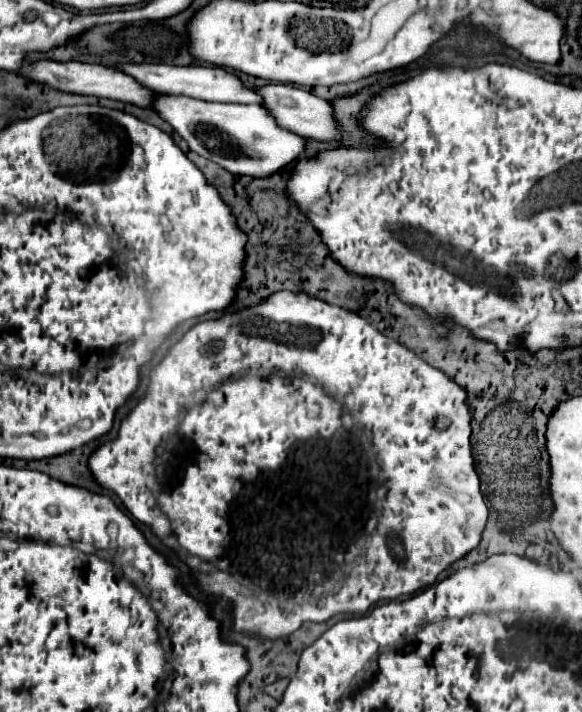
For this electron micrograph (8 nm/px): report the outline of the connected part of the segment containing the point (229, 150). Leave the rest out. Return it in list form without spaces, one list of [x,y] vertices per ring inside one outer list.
[[[159,94],[153,96],[151,108],[175,128],[195,154],[217,162],[233,174],[255,178],[271,176],[295,162],[305,148],[305,138],[279,128],[259,104],[219,104]]]

